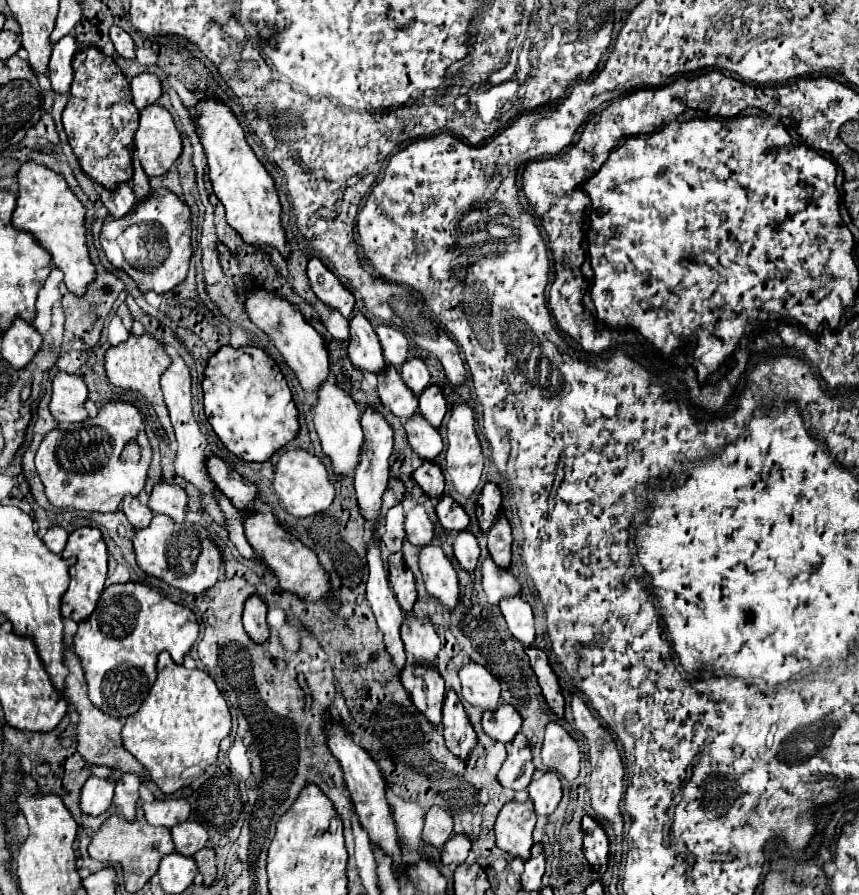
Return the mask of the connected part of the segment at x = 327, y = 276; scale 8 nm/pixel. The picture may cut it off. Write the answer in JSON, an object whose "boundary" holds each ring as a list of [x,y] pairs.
{"boundary":[[[311,259],[307,267],[307,277],[311,283],[311,291],[331,309],[339,311],[345,319],[351,319],[353,315],[353,295],[349,289],[343,287],[343,283],[319,261]]]}

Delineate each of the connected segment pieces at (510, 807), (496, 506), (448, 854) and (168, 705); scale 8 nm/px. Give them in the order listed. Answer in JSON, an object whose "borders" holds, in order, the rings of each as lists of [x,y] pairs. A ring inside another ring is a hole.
{"borders":[[[[509,801],[497,815],[495,821],[495,837],[497,847],[517,855],[521,859],[529,857],[529,849],[533,845],[533,827],[535,827],[535,811],[531,801]]],[[[487,483],[477,501],[477,521],[479,521],[483,533],[487,533],[493,527],[493,523],[501,515],[501,509],[503,509],[501,507],[501,491],[497,489],[495,483]]],[[[453,835],[441,851],[441,863],[443,865],[461,865],[465,863],[469,849],[471,849],[471,841],[465,835]]],[[[163,651],[157,663],[157,681],[139,711],[123,725],[123,747],[149,771],[163,793],[173,793],[185,785],[181,773],[187,767],[209,767],[217,761],[219,743],[231,731],[231,713],[215,681],[199,669],[185,669],[173,663]]]]}

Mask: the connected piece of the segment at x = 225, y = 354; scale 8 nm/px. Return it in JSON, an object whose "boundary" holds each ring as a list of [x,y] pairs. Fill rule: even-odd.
{"boundary":[[[231,345],[221,347],[205,367],[203,393],[205,393],[207,421],[211,423],[213,431],[223,441],[223,445],[243,461],[267,461],[277,449],[281,449],[283,445],[287,445],[297,437],[297,429],[299,429],[297,409],[291,399],[291,391],[277,363],[271,357],[267,357],[263,349],[257,347],[235,349]]]}

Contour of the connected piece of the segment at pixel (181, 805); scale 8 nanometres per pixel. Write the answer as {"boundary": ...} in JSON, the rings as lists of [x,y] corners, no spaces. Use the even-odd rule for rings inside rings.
{"boundary":[[[165,799],[165,801],[151,801],[143,805],[145,817],[151,825],[163,825],[173,827],[183,821],[187,821],[191,807],[185,799]]]}

